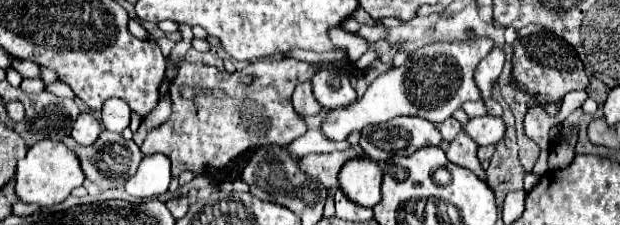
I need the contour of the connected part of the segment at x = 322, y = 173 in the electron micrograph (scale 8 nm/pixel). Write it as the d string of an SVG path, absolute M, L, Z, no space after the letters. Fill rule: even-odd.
M347 148L343 152L331 152L329 156L307 156L305 158L305 170L317 178L327 190L339 188L339 168L347 162L353 160L355 156L363 156L361 148Z

